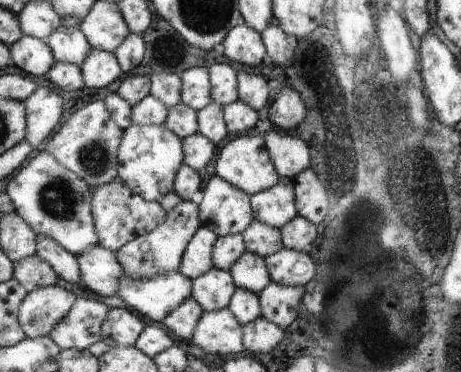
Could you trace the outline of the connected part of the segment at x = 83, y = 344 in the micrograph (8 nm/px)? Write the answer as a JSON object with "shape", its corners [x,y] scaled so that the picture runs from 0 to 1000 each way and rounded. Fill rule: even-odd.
{"shape":[[[165,801],[150,841],[106,892],[132,941],[189,941],[221,911],[219,876],[239,828],[219,809]]]}

